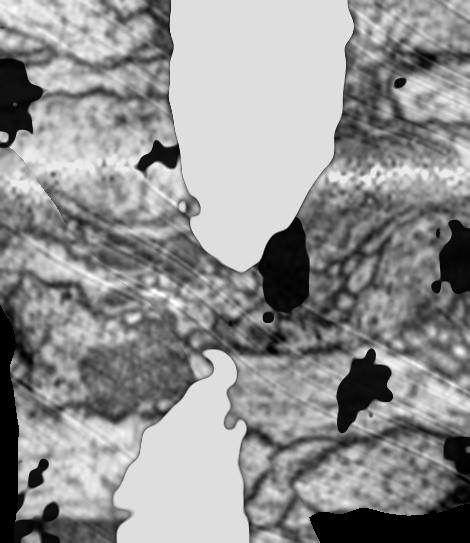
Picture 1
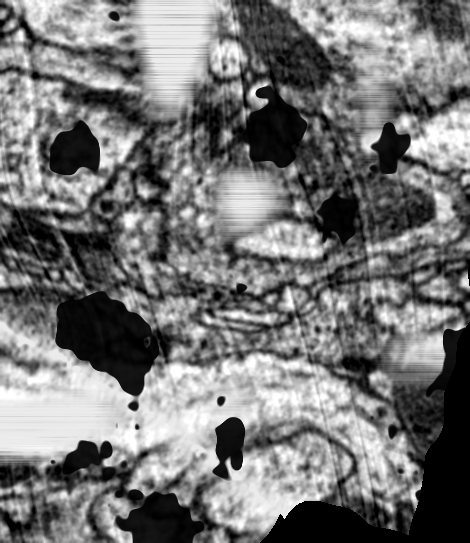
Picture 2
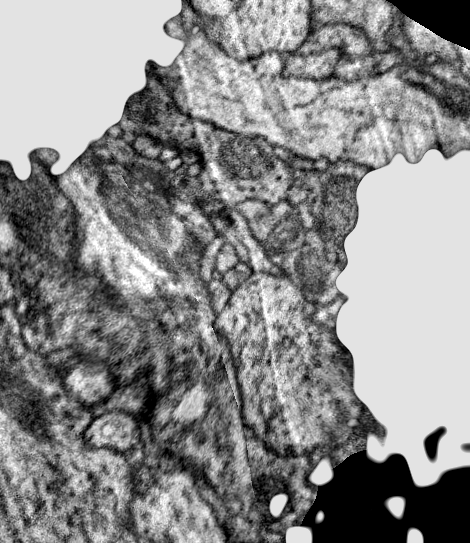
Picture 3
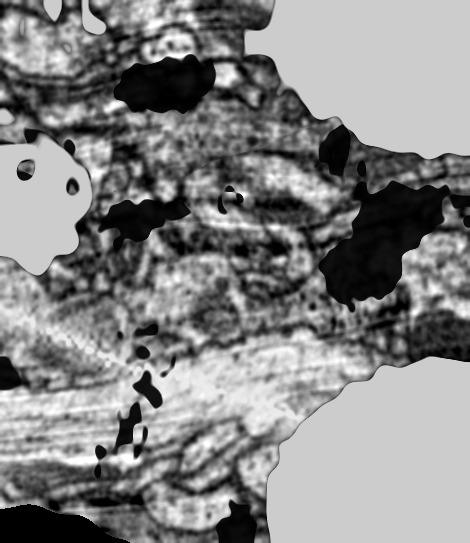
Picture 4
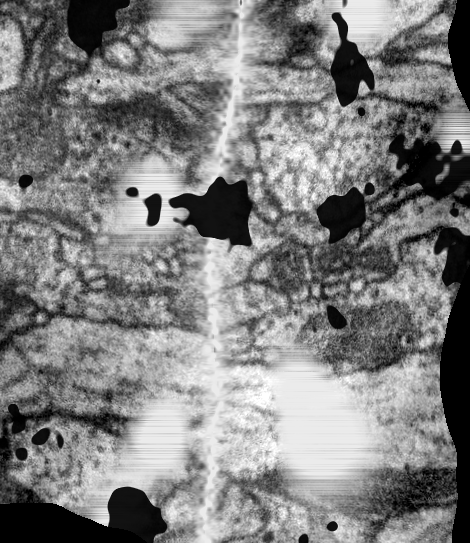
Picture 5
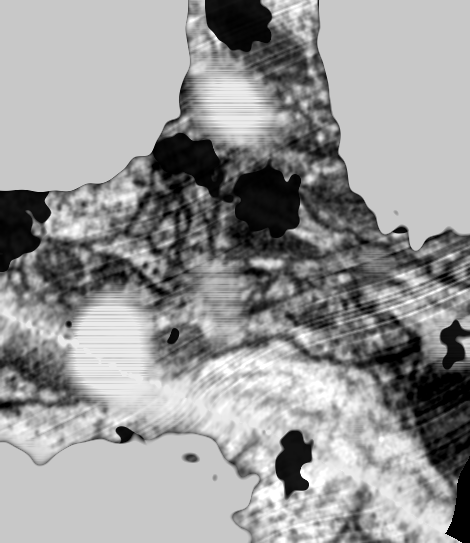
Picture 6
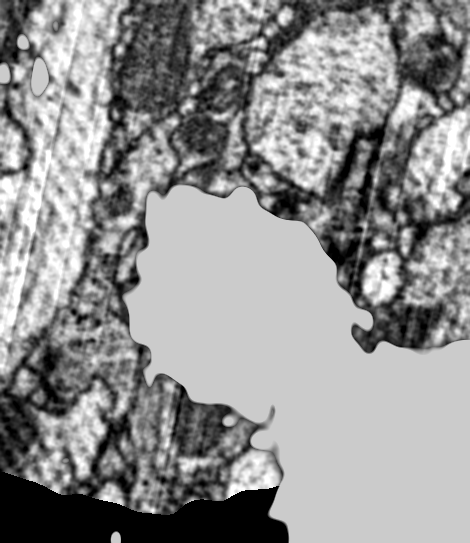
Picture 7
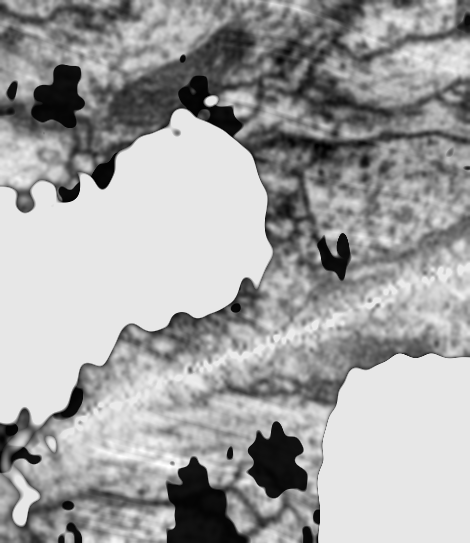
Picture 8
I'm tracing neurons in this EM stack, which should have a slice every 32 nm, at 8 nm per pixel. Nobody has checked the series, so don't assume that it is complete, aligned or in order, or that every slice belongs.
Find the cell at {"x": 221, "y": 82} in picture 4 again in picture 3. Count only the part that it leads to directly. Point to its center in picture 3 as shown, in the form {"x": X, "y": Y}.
{"x": 86, "y": 382}

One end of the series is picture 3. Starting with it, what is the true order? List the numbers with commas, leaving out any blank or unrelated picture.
3, 6, 4, 7, 2, 8, 1, 5

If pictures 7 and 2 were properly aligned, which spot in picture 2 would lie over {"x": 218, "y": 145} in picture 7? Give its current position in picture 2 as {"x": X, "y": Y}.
{"x": 95, "y": 245}

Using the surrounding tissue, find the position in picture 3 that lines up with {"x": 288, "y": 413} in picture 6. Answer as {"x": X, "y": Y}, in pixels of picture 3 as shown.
{"x": 207, "y": 52}

